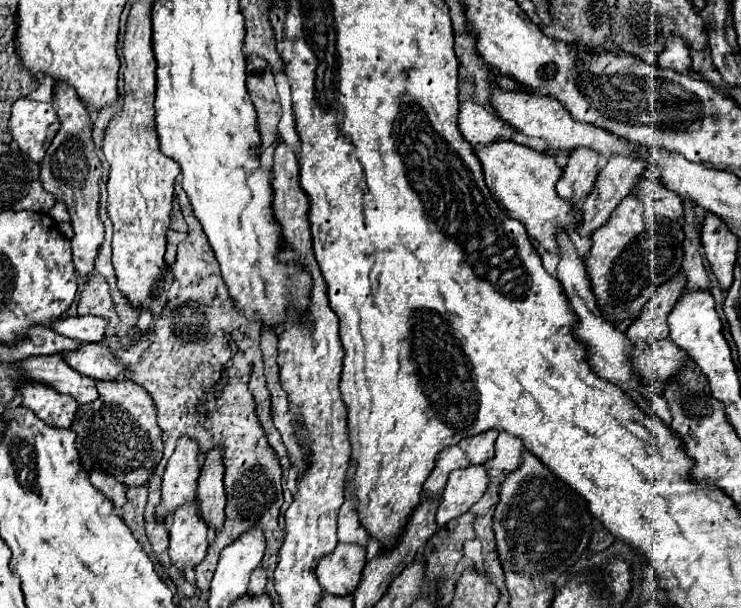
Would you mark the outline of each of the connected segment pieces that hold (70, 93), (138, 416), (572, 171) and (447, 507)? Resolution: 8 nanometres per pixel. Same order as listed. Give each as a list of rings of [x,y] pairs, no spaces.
[[[68,85],[54,87],[54,103],[58,105],[58,119],[60,129],[52,139],[48,153],[42,161],[40,181],[48,193],[54,195],[56,201],[64,201],[72,219],[74,237],[72,237],[72,253],[74,253],[74,267],[76,273],[86,277],[94,269],[94,261],[98,249],[104,241],[104,225],[98,217],[98,199],[100,199],[100,179],[102,179],[102,165],[96,157],[92,131],[90,131],[90,115],[84,103],[76,97],[74,89]]]
[[[128,379],[98,381],[96,387],[100,397],[92,403],[80,405],[72,423],[82,467],[86,471],[104,471],[116,477],[126,487],[146,485],[152,469],[162,459],[164,449],[152,397],[148,397],[142,385]]]
[[[590,149],[572,151],[570,161],[556,183],[556,191],[564,201],[570,201],[572,205],[578,207],[582,199],[592,191],[592,185],[598,175],[598,169],[596,169],[598,159],[600,155],[592,153]]]
[[[472,465],[466,469],[452,471],[438,505],[438,527],[444,527],[448,521],[464,515],[484,495],[486,487],[488,473],[484,465]]]

